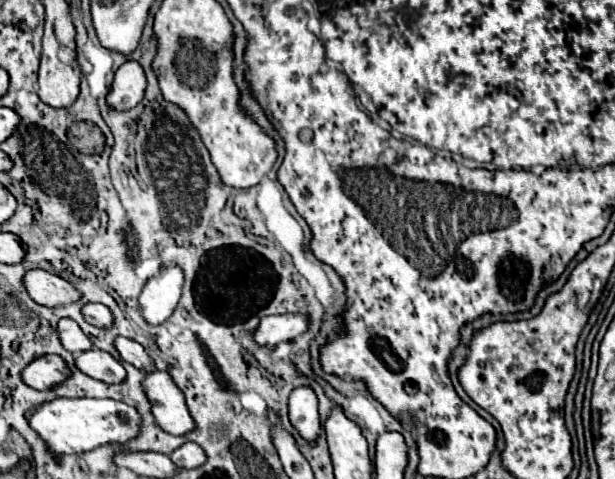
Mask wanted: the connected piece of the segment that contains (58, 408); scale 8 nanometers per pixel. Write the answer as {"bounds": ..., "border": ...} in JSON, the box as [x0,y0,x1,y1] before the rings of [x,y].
{"bounds":[30,398,142,454],"border":[[[56,398],[42,404],[32,416],[30,426],[46,440],[48,448],[56,454],[82,454],[104,444],[126,444],[142,430],[142,418],[134,406],[118,400],[94,400],[94,398]]]}

